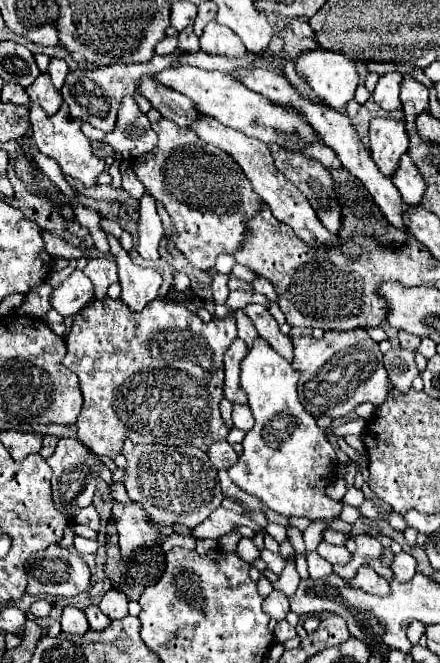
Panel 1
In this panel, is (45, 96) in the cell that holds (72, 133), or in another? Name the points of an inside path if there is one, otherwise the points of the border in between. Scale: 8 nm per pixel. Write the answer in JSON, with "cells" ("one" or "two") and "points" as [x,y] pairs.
{"cells":"two","points":[[31,103],[40,105],[48,116],[53,116],[60,110],[63,102]]}

